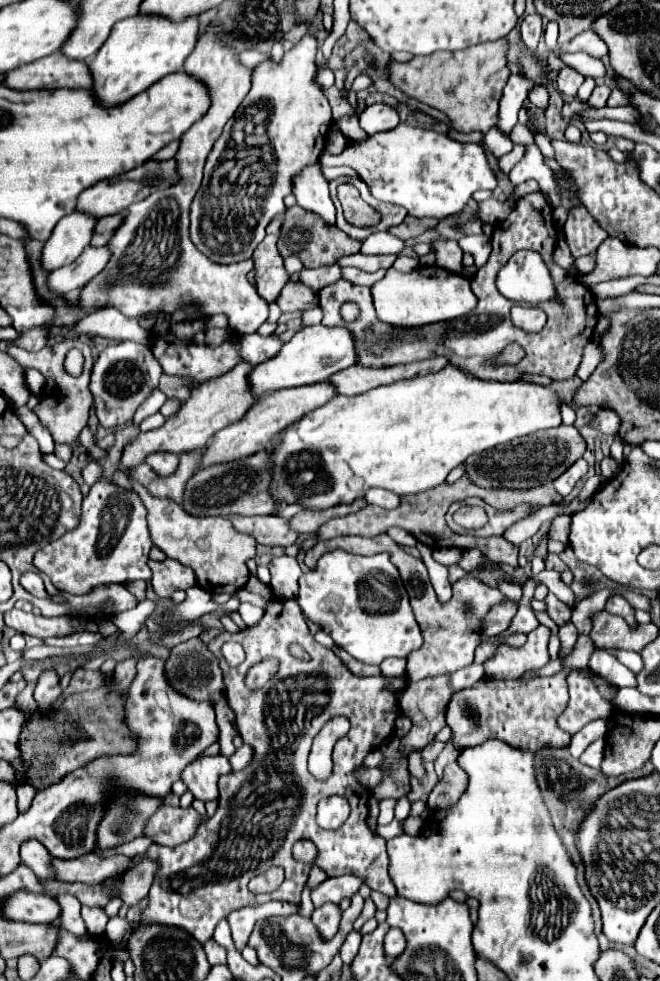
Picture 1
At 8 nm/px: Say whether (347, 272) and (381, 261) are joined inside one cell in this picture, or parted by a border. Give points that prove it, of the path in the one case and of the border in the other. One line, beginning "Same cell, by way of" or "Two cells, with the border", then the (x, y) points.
Two cells, with the border (343, 268), (357, 267), (358, 269), (362, 269), (362, 271), (366, 271), (368, 273), (376, 273), (377, 271), (380, 271), (380, 269), (388, 270)

